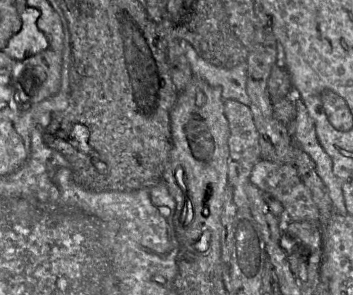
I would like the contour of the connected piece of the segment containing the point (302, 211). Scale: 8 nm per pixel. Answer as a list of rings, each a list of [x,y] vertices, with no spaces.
[[[261,158],[253,167],[249,181],[262,193],[270,194],[281,202],[287,221],[318,223],[318,207],[294,164],[280,164]]]

